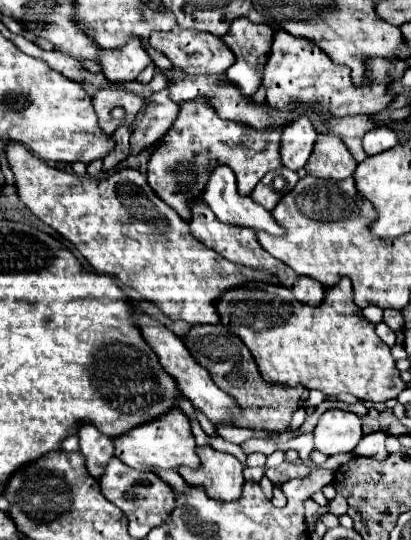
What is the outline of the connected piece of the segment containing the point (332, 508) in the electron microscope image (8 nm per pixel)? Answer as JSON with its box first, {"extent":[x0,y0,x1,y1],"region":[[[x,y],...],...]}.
{"extent":[328,494,348,516],"region":[[[336,494],[336,498],[334,498],[334,500],[330,500],[330,504],[328,504],[328,512],[336,514],[336,516],[342,516],[342,514],[346,514],[346,510],[348,510],[346,506],[348,506],[348,504],[346,504],[344,496]]]}

